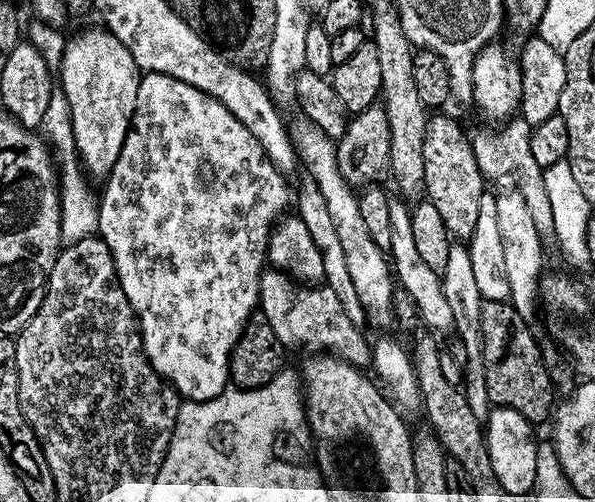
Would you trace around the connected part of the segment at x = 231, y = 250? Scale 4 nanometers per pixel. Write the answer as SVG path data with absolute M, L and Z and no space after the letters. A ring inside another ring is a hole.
M145 73L143 77L141 77L140 83L138 84L138 100L136 101L136 107L132 113L132 122L128 126L128 131L126 132L126 140L122 144L122 152L118 152L118 160L114 164L114 168L108 173L106 181L103 183L103 186L105 185L104 195L101 193L98 198L98 234L112 250L114 264L116 265L116 271L118 272L118 280L122 284L122 292L126 292L126 300L130 300L132 311L136 313L136 321L140 323L140 335L144 341L144 351L150 360L150 364L159 372L161 378L164 379L167 385L176 389L176 393L180 395L181 399L189 402L205 402L206 400L216 398L224 393L226 387L229 385L228 361L232 355L232 349L234 348L234 344L240 339L240 334L244 330L245 324L247 324L248 319L252 317L260 301L260 275L266 266L268 235L272 233L274 227L277 225L278 219L290 206L290 194L288 198L288 186L284 182L287 182L285 175L281 174L278 167L276 167L276 165L274 165L274 163L266 156L262 144L258 144L258 140L254 140L250 128L246 128L246 124L242 124L242 120L235 118L221 102L214 100L206 92L202 92L198 88L194 88L182 80L174 80L174 76Z

